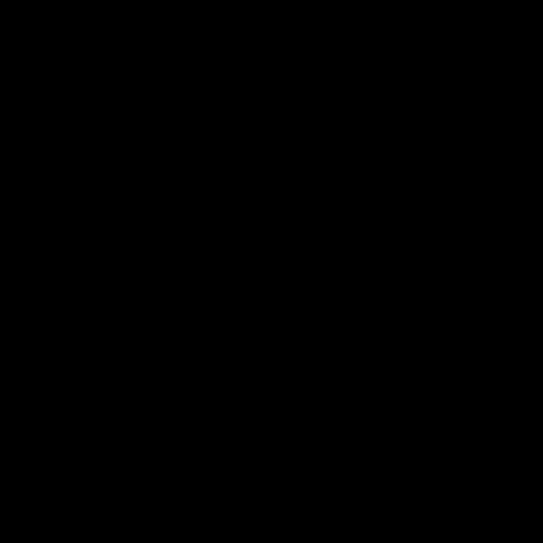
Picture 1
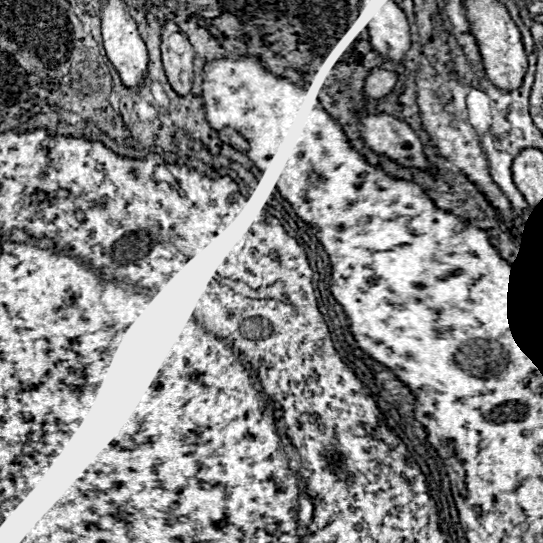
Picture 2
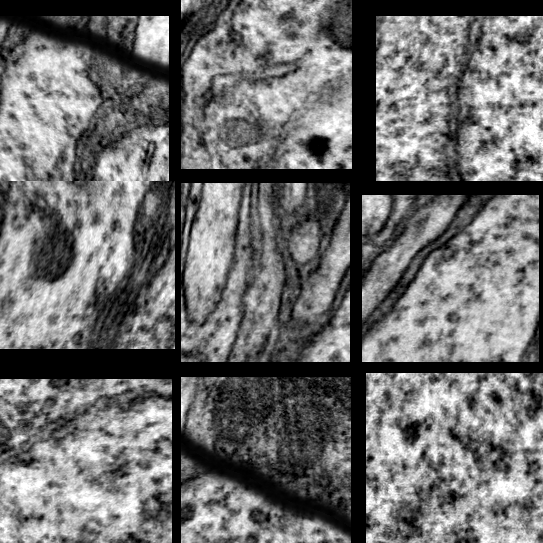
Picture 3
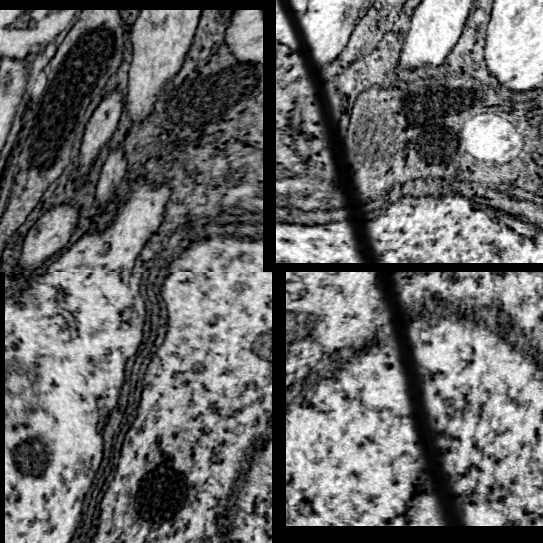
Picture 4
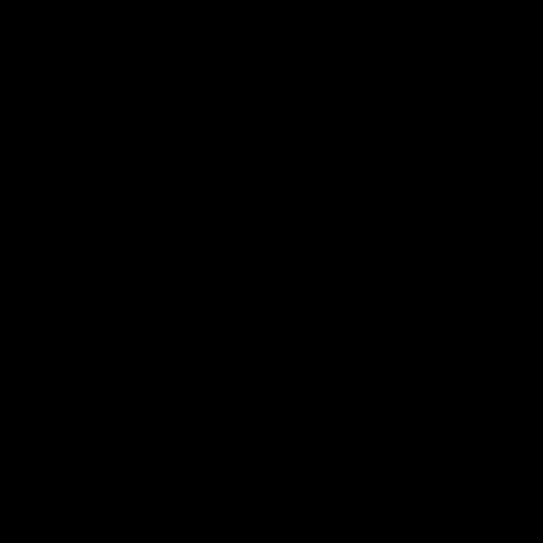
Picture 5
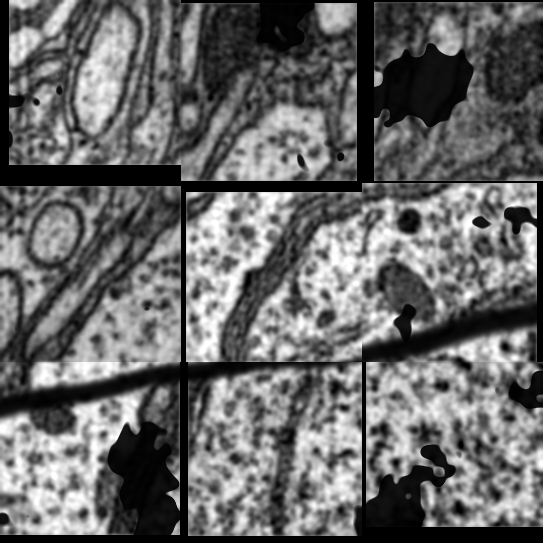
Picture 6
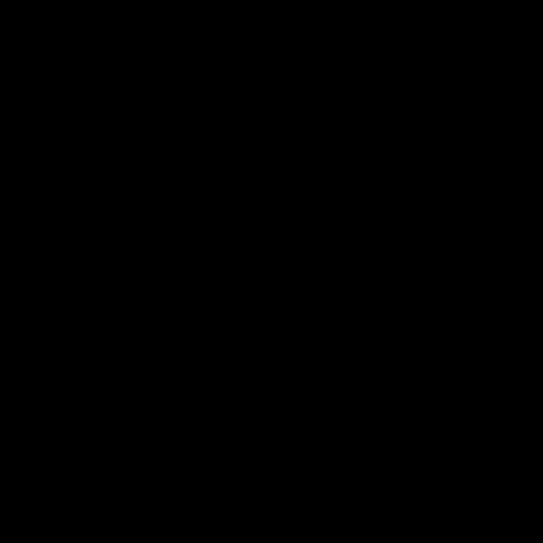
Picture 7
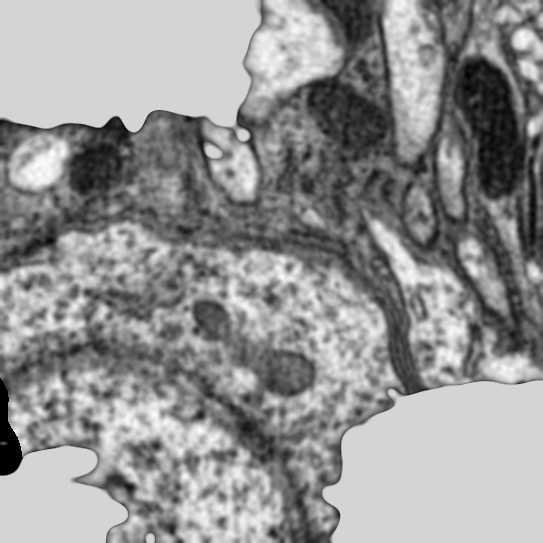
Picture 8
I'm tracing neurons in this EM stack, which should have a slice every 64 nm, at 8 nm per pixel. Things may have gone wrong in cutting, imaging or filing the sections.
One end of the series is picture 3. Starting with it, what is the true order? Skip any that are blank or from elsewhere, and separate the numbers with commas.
3, 6, 2, 4, 8

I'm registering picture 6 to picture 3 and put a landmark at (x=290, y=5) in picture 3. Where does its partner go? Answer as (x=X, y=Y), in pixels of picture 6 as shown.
(x=354, y=267)

